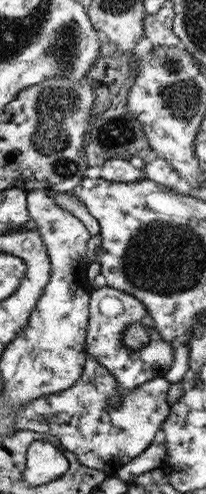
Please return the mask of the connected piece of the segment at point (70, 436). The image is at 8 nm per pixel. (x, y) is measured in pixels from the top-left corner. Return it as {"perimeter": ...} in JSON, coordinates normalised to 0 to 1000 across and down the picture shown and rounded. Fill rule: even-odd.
{"perimeter":[[[427,727],[388,767],[335,789],[291,791],[291,796],[248,798],[243,804],[218,802],[126,818],[87,834],[83,868],[204,874],[267,891],[306,911],[369,919],[417,945],[563,962],[587,945],[670,921],[689,921],[757,887],[777,885],[777,868],[820,846],[820,832],[835,830],[811,816],[825,779],[801,765],[752,765],[641,791],[602,794],[573,783],[553,761],[490,735]],[[563,800],[583,800],[587,820],[524,824],[524,810]]]}

